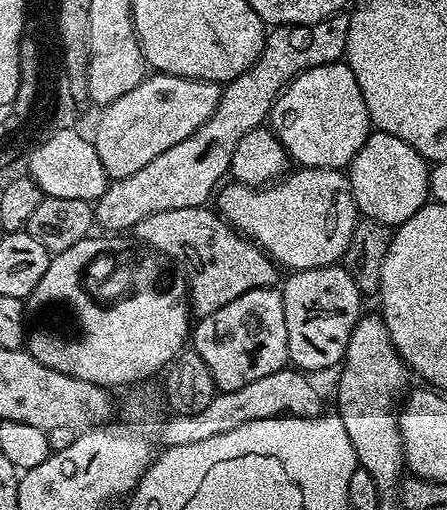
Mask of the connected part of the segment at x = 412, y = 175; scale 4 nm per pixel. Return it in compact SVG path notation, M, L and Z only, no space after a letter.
M370 132L369 138L363 143L363 147L359 147L359 151L347 166L349 186L357 204L358 214L361 217L375 219L390 227L402 225L407 219L411 219L411 215L415 215L415 211L419 211L430 200L430 168L430 162L426 161L419 151L415 151L415 147L411 147L403 139L399 139L390 133Z

